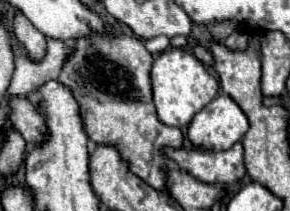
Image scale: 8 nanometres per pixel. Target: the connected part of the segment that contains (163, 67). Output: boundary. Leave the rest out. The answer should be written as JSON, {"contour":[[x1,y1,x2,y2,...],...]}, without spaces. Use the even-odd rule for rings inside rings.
{"contour":[[170,48,164,50,160,56,156,56,152,66,152,90,154,90,154,102,158,108,158,118,166,126,186,128,194,114,198,114,210,100,218,94,218,80,214,74,210,74,202,62,196,60,196,56,186,48]]}

